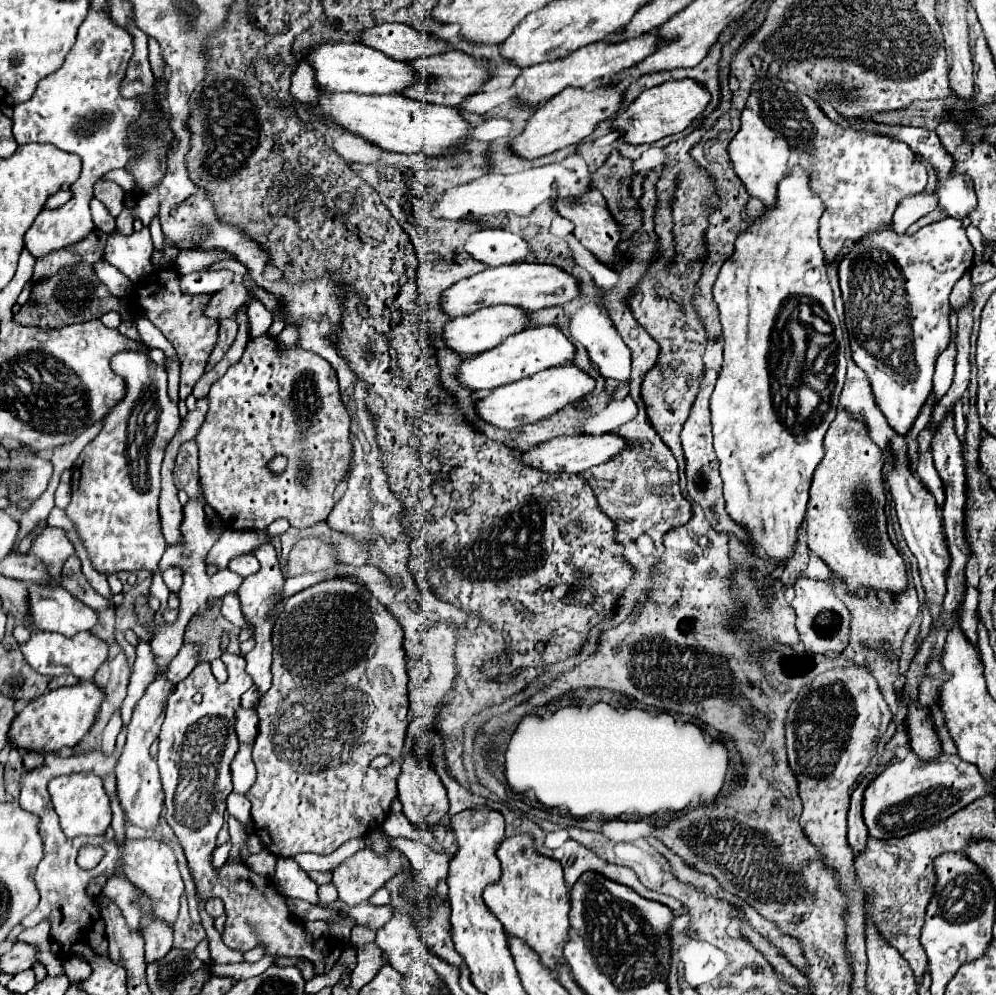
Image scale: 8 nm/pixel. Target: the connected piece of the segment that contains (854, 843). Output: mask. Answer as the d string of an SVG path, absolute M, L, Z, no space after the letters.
M863 777L863 781L857 785L857 789L851 795L851 807L849 807L849 831L847 831L847 841L851 849L863 851L865 841L867 841L867 825L863 821L863 793L869 785L869 777Z

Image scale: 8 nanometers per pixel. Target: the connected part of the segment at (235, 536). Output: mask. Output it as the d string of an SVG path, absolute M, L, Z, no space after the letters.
M225 531L225 535L207 553L205 563L224 569L233 557L253 553L253 549L265 541L269 541L265 531Z

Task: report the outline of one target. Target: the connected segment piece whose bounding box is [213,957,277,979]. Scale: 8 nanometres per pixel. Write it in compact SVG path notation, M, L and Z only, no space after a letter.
M263 957L257 963L241 961L237 965L217 965L213 967L213 975L231 975L235 979L249 979L255 975L261 975L267 967L271 967L277 961L277 957Z

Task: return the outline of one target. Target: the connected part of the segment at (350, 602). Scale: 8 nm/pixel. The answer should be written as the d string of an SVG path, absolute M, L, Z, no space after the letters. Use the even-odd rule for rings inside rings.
M331 577L321 583L315 583L289 599L285 599L283 611L275 617L273 627L273 685L271 689L261 697L257 705L257 715L261 719L259 723L259 735L253 745L253 763L257 767L257 781L247 791L247 799L251 801L251 817L255 823L255 835L263 841L265 849L271 851L277 857L291 857L301 851L311 851L317 855L329 855L333 853L341 843L363 837L377 827L383 825L391 801L397 797L397 777L401 773L401 749L405 745L407 735L407 671L405 671L405 653L403 653L403 629L401 625L391 617L391 613L371 595L371 591L355 581L353 577ZM379 755L387 755L393 761L387 767L373 769L371 761Z

